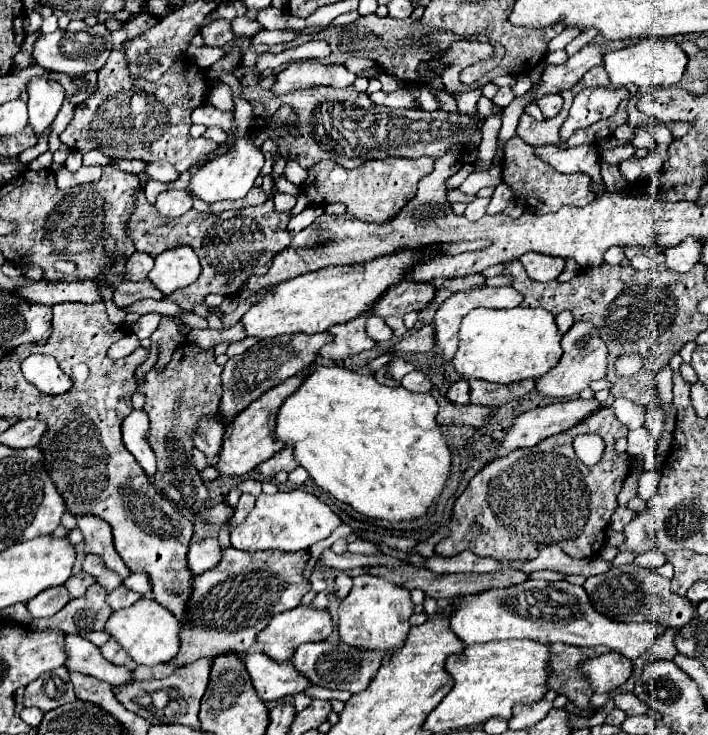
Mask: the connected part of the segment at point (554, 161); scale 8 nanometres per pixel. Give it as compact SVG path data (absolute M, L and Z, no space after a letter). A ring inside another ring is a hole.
M542 145L536 151L556 171L562 171L562 173L584 171L598 185L604 185L600 177L600 157L594 145L580 145L580 147L568 147L568 149L558 149L554 145Z

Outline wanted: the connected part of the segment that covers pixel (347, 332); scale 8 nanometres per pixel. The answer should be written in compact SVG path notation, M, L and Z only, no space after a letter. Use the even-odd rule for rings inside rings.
M358 315L356 319L330 327L328 331L334 335L334 341L328 343L328 347L324 347L320 355L338 361L356 355L360 351L372 349L376 341L366 335L366 319L368 319L366 315Z

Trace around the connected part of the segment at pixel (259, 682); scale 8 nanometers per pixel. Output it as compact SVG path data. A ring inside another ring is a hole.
M248 653L242 655L242 663L252 679L258 697L264 701L278 701L286 695L296 695L310 687L308 679L296 673L290 661L276 663L262 653Z

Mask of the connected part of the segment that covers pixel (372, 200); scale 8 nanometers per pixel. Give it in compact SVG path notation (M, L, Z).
M384 157L366 161L358 169L344 169L332 161L318 161L308 167L308 177L302 183L302 189L308 197L308 205L328 205L328 203L344 203L346 211L362 221L382 223L384 219L392 219L400 207L416 195L418 181L432 171L434 161L430 157L406 159L406 157Z

